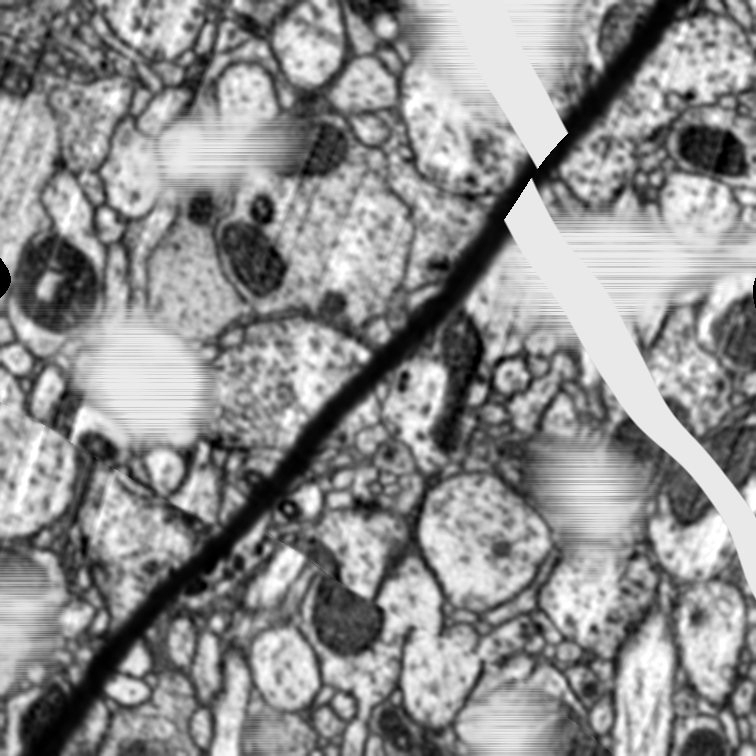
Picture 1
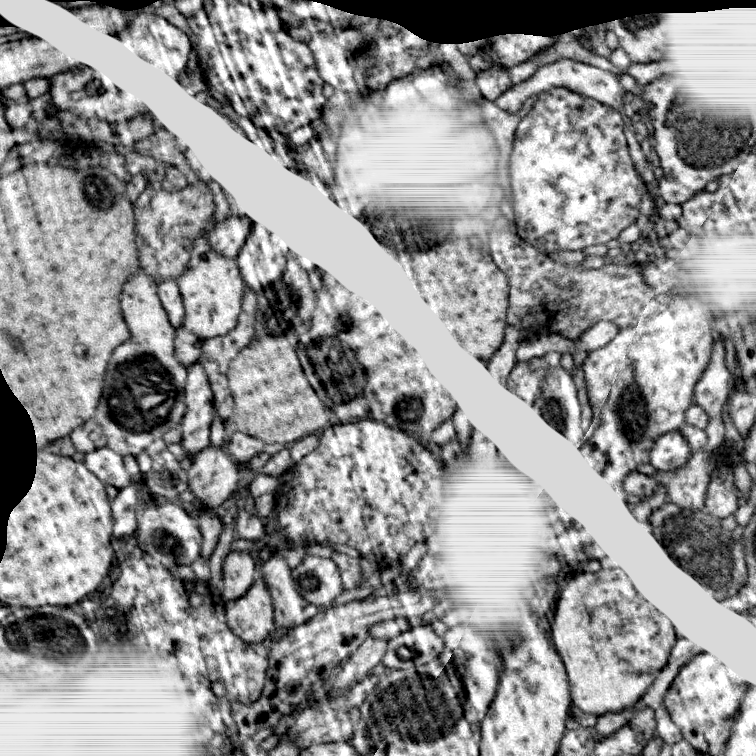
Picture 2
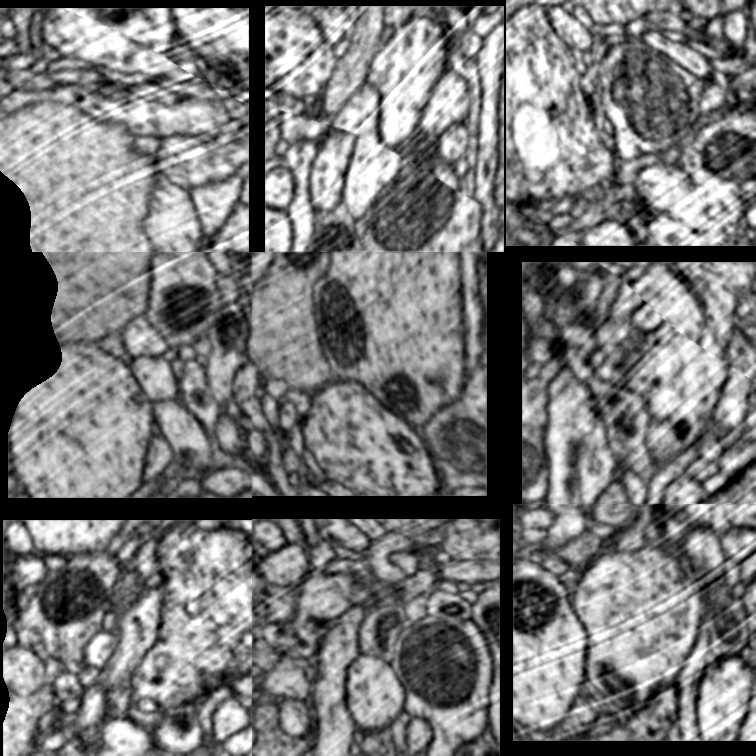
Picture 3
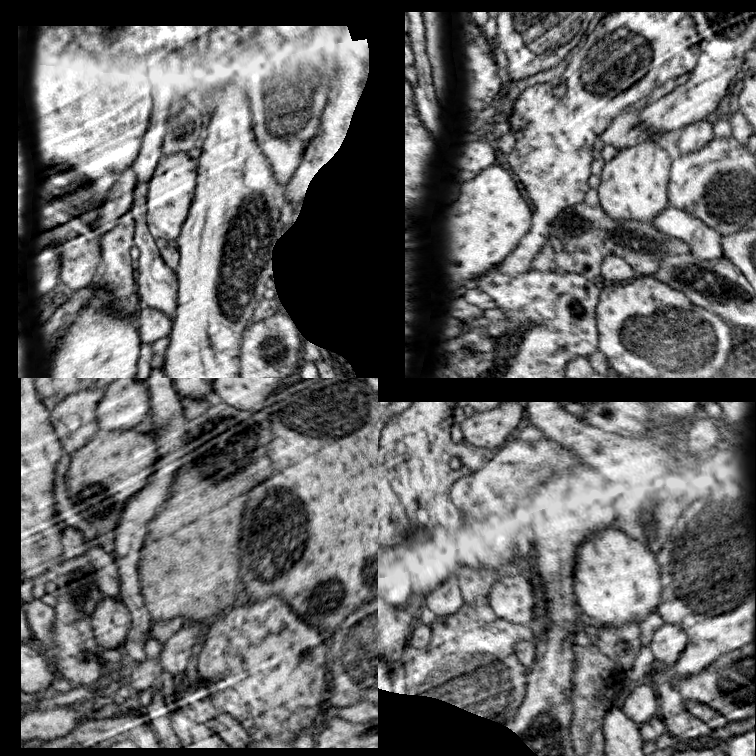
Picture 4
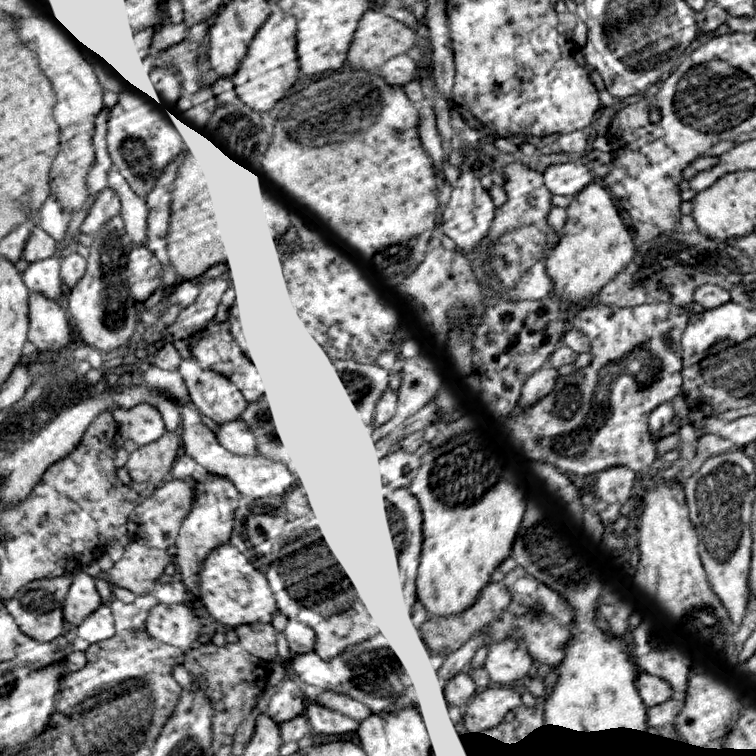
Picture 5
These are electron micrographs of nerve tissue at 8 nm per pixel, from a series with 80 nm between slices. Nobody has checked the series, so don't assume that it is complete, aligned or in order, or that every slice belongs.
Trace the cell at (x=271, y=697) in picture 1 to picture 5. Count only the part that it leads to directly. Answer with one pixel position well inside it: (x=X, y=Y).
(x=234, y=591)

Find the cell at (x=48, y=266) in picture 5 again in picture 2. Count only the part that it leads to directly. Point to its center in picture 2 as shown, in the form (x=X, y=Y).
(x=106, y=465)

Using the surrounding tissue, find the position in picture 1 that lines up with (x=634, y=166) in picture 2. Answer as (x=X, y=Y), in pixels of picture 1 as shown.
(x=570, y=92)

